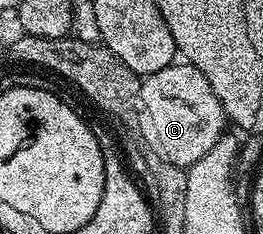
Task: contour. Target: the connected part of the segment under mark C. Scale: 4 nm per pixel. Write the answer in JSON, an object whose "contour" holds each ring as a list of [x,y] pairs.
{"contour":[[[176,62],[166,67],[165,70],[144,77],[140,83],[139,103],[140,139],[150,145],[151,151],[160,158],[172,162],[181,169],[191,167],[198,158],[203,158],[213,148],[213,143],[224,135],[223,126],[226,126],[227,119],[220,100],[213,92],[208,79],[192,64]]]}

